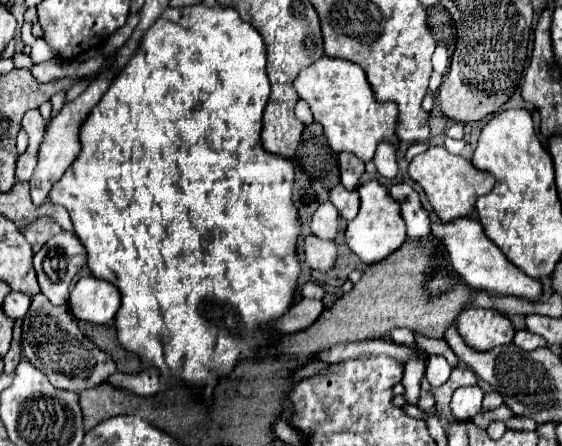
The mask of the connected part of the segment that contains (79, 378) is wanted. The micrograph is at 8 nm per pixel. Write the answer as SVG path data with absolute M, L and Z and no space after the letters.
M33 296L31 308L23 318L23 336L21 336L23 356L39 368L55 388L63 390L85 390L103 384L111 374L115 374L115 364L101 352L93 342L89 342L77 326L77 320L69 312L69 306L55 306L47 296Z

